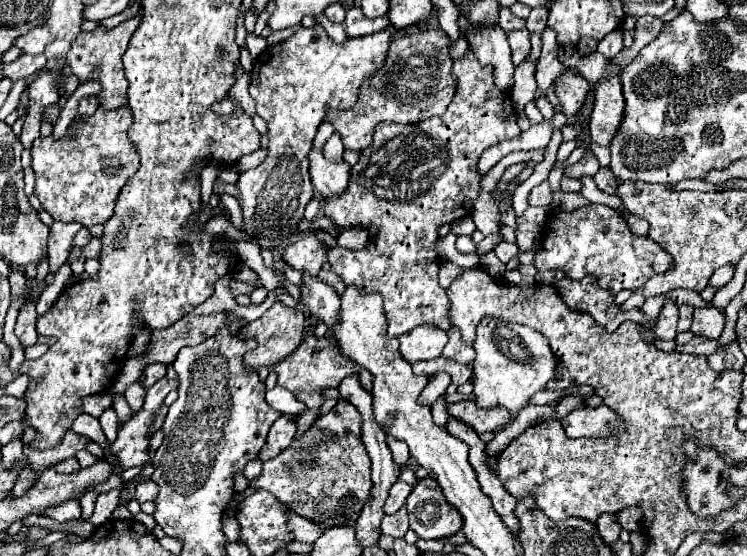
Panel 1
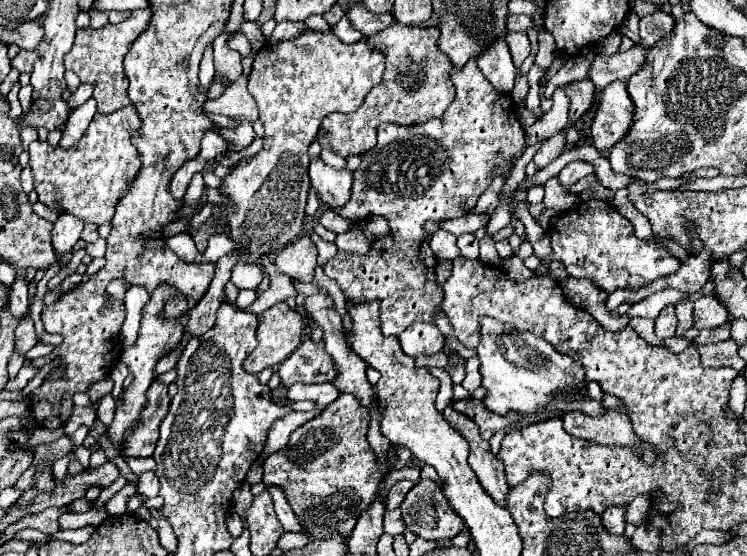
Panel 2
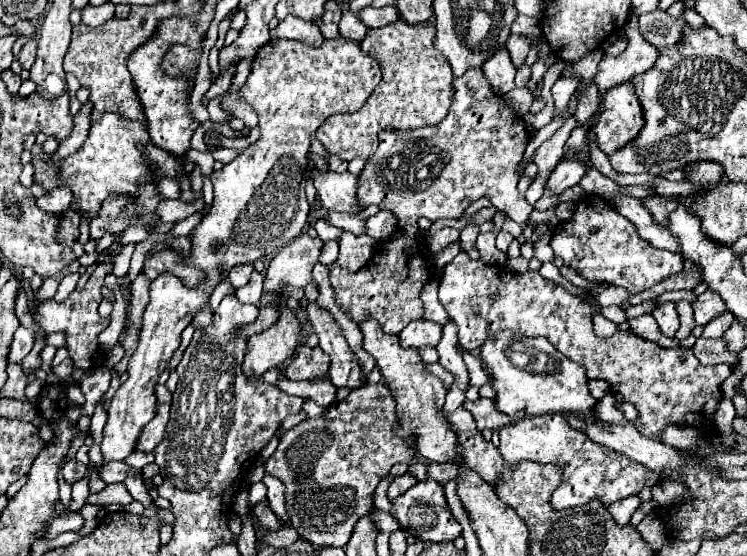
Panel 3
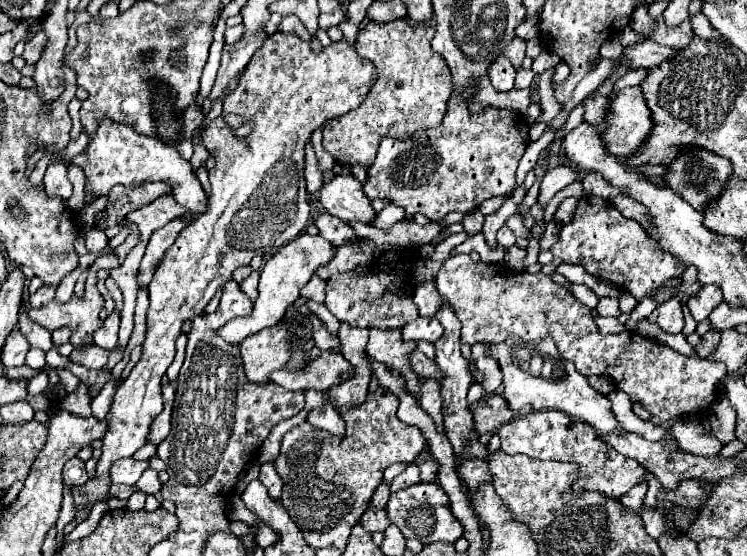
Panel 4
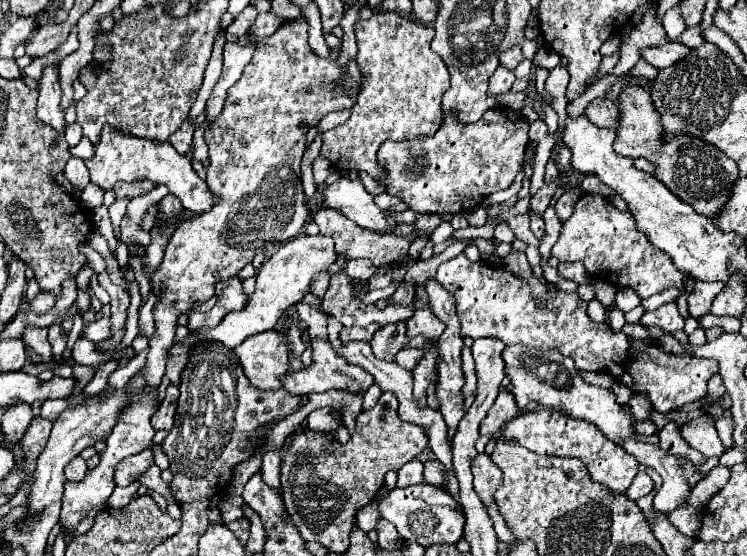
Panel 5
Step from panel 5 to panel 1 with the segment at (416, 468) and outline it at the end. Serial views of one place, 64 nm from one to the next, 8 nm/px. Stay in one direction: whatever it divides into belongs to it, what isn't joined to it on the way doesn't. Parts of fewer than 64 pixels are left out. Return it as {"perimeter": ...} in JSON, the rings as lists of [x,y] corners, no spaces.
{"perimeter":[[[396,482],[396,484],[392,486],[392,490],[390,490],[390,496],[388,496],[386,504],[384,504],[384,512],[386,512],[386,514],[398,512],[398,508],[406,502],[408,492],[410,492],[410,486],[408,486],[406,482]]]}

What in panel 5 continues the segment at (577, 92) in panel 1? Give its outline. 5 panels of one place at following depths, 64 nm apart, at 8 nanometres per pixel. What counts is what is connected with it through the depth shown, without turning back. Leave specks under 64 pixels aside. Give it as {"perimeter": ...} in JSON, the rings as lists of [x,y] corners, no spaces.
{"perimeter":[[[596,98],[586,106],[588,120],[596,126],[604,126],[604,128],[612,128],[616,130],[620,124],[620,108],[616,102],[606,100],[606,98]]]}

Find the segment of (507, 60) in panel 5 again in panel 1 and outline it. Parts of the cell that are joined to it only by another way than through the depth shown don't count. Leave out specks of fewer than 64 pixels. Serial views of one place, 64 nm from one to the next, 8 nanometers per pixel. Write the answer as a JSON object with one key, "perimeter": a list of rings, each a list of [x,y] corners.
{"perimeter":[[[526,28],[508,32],[508,42],[510,42],[510,48],[512,48],[512,62],[518,66],[530,54],[530,32]]]}

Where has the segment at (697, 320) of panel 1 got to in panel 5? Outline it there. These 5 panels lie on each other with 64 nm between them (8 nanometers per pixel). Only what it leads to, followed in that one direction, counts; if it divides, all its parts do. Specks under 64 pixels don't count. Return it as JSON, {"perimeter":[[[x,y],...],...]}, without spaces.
{"perimeter":[[[694,280],[694,288],[688,296],[688,312],[692,318],[700,318],[710,312],[710,304],[714,296],[722,290],[724,284],[720,282],[704,282],[704,280]]]}

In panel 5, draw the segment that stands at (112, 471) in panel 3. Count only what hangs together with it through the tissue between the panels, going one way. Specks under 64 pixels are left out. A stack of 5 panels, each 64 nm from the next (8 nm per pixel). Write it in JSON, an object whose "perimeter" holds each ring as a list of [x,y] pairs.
{"perimeter":[[[146,448],[144,452],[140,452],[132,458],[126,458],[116,466],[116,484],[118,486],[130,484],[138,474],[148,470],[150,466],[154,466],[154,452],[152,452],[152,448]]]}

